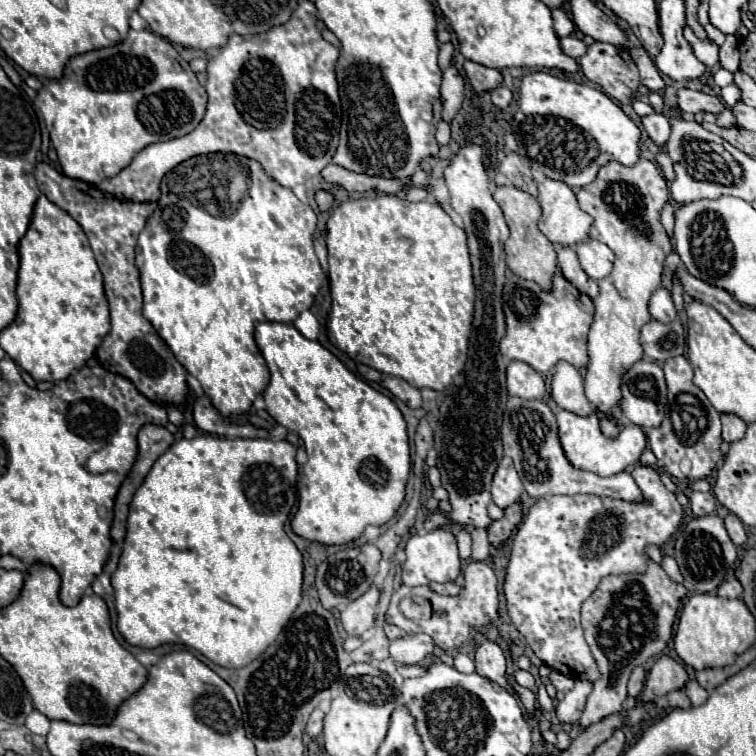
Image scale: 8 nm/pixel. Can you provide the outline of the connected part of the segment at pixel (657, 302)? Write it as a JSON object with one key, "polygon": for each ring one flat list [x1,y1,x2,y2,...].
{"polygon":[[660,287,650,299,650,315,660,323,672,323,676,319,676,307,672,303,672,295,668,289]]}

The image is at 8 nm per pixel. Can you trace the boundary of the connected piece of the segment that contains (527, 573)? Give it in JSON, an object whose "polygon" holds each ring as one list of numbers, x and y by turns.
{"polygon":[[636,465,632,477,640,485,642,493,650,499,650,505,634,505,596,495,548,495,538,499,528,509,512,539,504,579,504,597,510,621,526,637,526,643,542,663,572,679,596,681,600,677,580,625,582,603,594,593,602,577,644,571,648,561,644,545,664,545,682,521,682,505,676,501,676,495,664,487,656,469]]}

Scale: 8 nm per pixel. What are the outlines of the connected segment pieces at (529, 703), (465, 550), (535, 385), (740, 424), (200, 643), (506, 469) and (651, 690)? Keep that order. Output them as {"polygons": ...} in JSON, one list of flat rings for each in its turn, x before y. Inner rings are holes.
{"polygons":[[[510,675,510,677,508,677,508,681,510,681,510,683,512,683,512,687,516,689,516,693,520,695,520,701,526,705,526,709,528,709,530,713,534,713,534,701,536,701,536,695,534,695,534,691,520,687,520,685,514,681,514,675]],[[466,529,458,531,456,541,458,541,458,549,460,549,460,559,468,559,468,557,470,557,470,545,472,545,470,533,468,533]],[[512,361,508,365,508,395,522,399,542,399,546,395,544,379,530,365,522,361]],[[724,413,720,419,722,419,722,439,724,439,724,441,734,443,734,441,738,441,738,439,744,437,744,433,746,433,746,423,744,423,740,417]],[[198,435,194,439,180,439,170,449,158,457,146,475,144,483,134,493,130,503,130,513,126,521,126,537,122,545,122,555,116,571,112,573,112,587,116,597,118,611,118,631,122,637,136,647,154,649,164,643,174,643,176,639,186,647,196,649,206,659,220,667,244,667,256,657,260,657,278,637,284,623,290,619,298,603,302,601,302,553,296,549,292,539,284,531,284,523,288,513,296,501,296,447,288,441,272,441,272,439,226,439,214,435]],[[504,457,492,479,492,501,500,509,506,509,520,499,522,491,524,491,524,487,514,469,514,463,510,461,510,457]],[[660,655,646,673,642,699,652,701,654,697,664,697,670,691,684,689,686,681,688,681,688,673,684,665,674,661,670,655]]]}

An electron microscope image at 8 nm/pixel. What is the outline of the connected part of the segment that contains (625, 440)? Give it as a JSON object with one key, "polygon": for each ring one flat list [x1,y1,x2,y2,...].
{"polygon":[[558,411,556,421,558,421,558,439,560,439,560,445,566,453,566,459,576,469,592,471,600,477,610,477,610,475,616,475,620,471,630,469,632,465,638,463,640,453,646,447,646,435,636,425,620,427,620,433,618,433,616,439,604,437,602,431,600,431,600,425,598,425,598,421,600,421,598,413,592,413,590,417,578,417,570,411]]}

